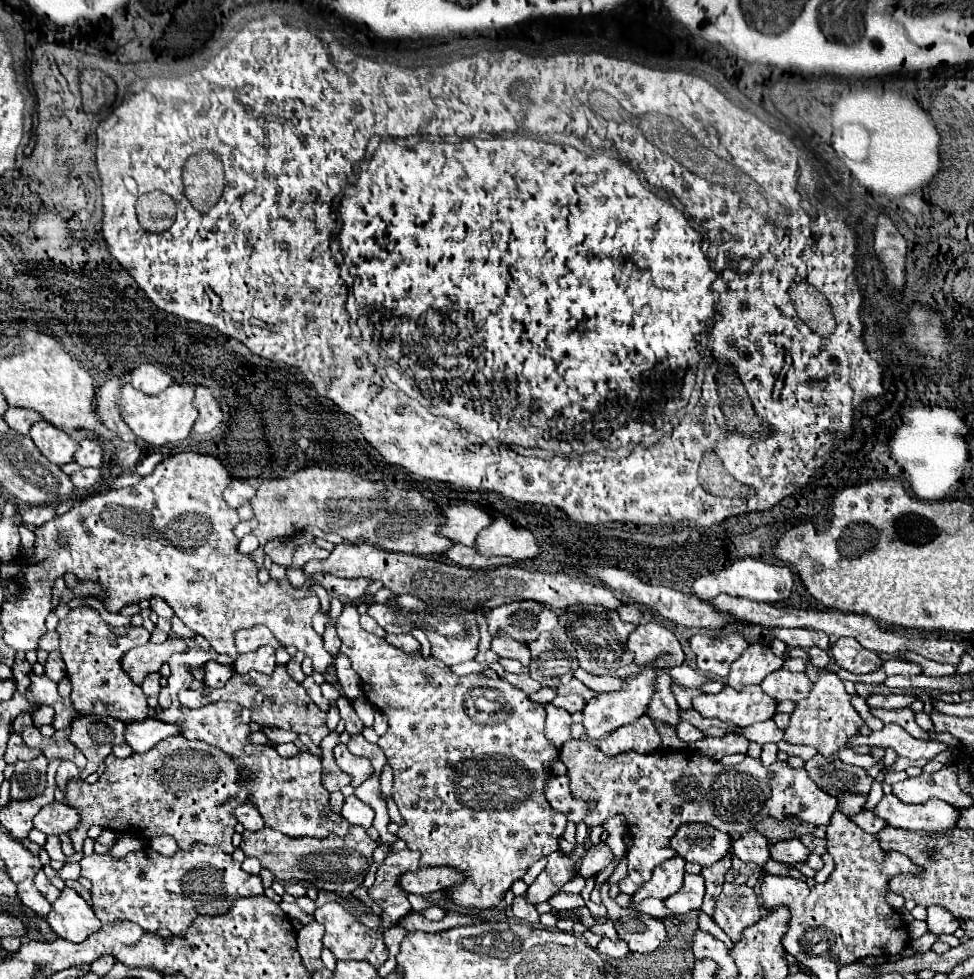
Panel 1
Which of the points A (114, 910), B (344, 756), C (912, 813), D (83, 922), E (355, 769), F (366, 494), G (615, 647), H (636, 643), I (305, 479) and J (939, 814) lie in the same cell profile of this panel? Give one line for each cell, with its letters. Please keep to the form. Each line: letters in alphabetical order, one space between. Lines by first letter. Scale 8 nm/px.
A
B E
C J
D
F I
G
H

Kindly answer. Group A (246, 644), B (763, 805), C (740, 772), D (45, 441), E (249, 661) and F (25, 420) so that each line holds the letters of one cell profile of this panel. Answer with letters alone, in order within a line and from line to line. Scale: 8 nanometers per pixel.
A
B C
D
E
F

